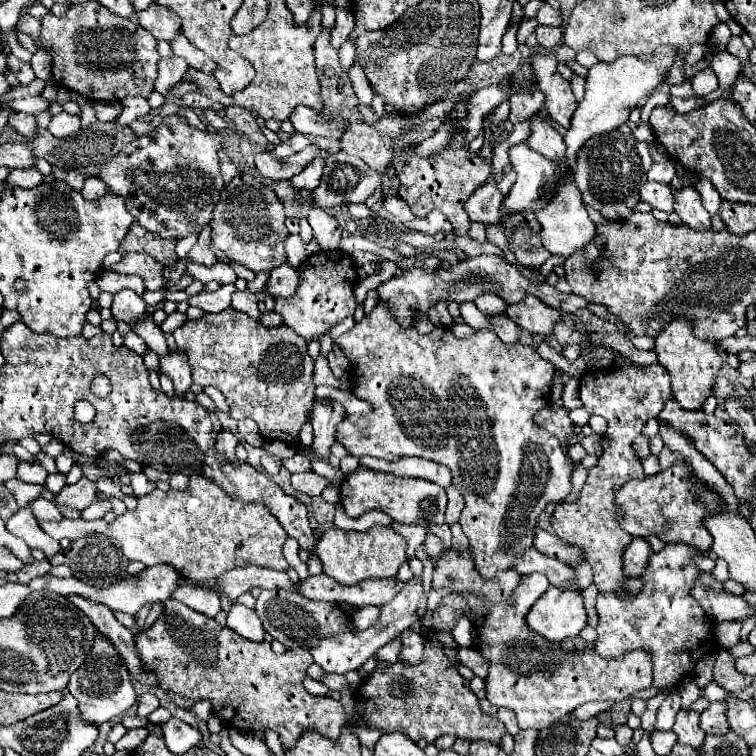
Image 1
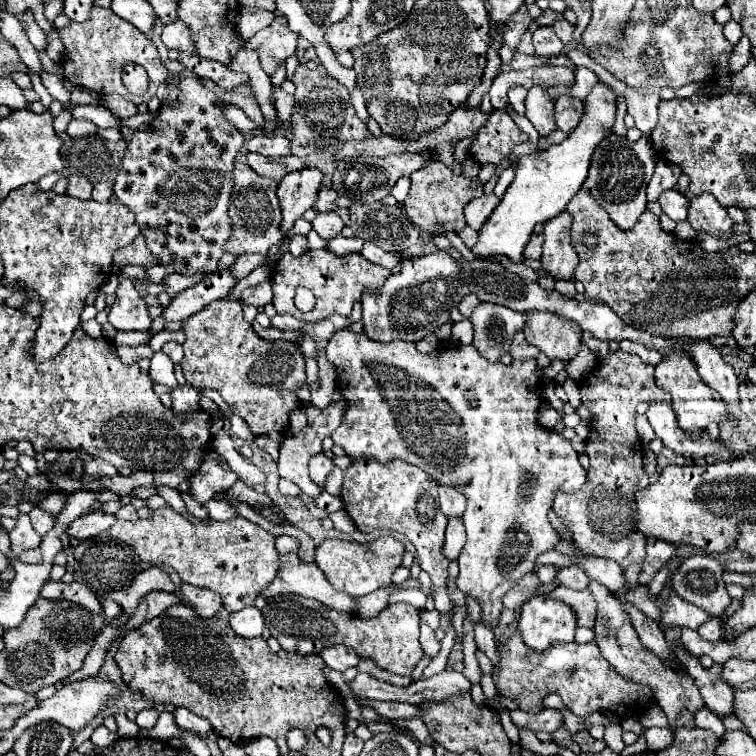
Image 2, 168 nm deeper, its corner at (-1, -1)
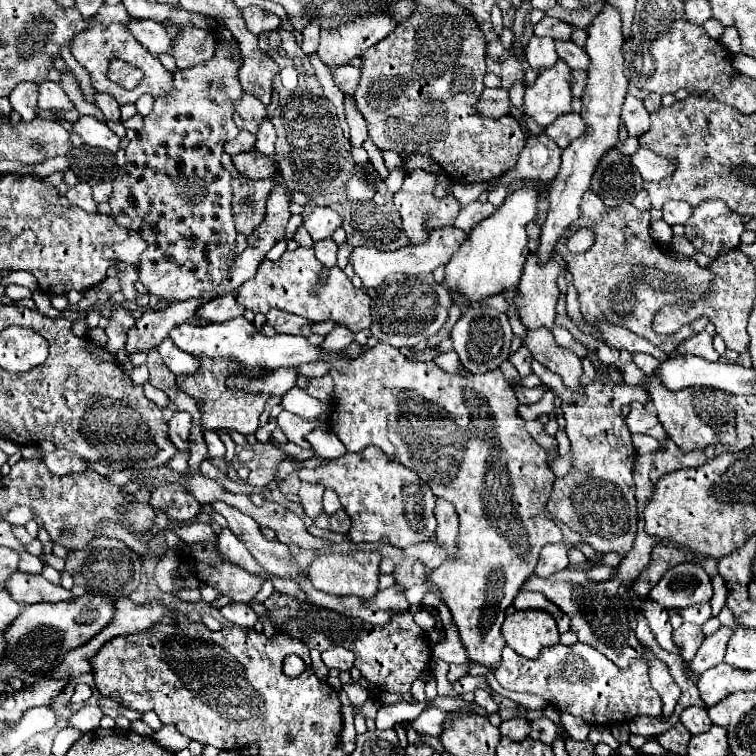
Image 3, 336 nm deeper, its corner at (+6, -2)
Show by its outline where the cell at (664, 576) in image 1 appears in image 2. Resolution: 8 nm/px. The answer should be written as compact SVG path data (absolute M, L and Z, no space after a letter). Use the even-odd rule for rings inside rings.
M670 592L670 600L664 604L660 602L658 598L654 598L658 608L662 610L662 618L660 618L660 628L666 630L666 628L672 628L672 626L688 626L692 630L696 630L700 624L708 622L712 618L712 614L708 614L706 610L700 610L698 606L694 604L688 604L684 602L682 598L678 598L674 592Z

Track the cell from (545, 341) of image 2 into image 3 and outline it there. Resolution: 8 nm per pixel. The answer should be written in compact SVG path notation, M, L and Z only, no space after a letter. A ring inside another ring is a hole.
M545 327L527 329L525 345L539 363L543 363L547 369L555 371L557 375L561 375L563 383L569 389L573 389L573 391L581 389L581 383L579 383L581 361L579 361L579 357L575 353L571 353L569 349L557 345L549 329L545 329Z

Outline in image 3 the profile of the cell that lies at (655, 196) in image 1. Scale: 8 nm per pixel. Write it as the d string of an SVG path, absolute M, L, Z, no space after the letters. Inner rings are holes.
M669 201L663 205L663 221L669 225L677 225L677 223L685 223L691 217L693 207L685 201Z

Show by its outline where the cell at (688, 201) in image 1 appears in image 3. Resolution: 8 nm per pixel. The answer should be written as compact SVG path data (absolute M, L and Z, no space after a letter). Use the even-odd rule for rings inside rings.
M715 199L699 203L685 223L685 237L699 253L709 257L737 247L743 231L741 217Z

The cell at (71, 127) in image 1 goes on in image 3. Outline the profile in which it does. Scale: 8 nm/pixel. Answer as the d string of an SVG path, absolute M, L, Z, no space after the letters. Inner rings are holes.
M81 115L75 123L73 123L73 131L83 139L85 145L91 145L91 147L101 147L101 149L107 149L111 153L117 151L121 139L101 121L97 121L95 117L87 117L87 115Z

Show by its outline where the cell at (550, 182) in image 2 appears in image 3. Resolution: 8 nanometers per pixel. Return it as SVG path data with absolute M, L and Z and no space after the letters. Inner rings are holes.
M525 179L525 183L521 181L519 187L507 195L505 203L493 215L489 215L471 229L465 243L447 263L443 285L451 291L461 291L471 303L479 303L489 295L501 293L503 289L517 287L525 265L525 227L529 221L535 219L539 197L549 185L551 183L543 183L539 179Z

